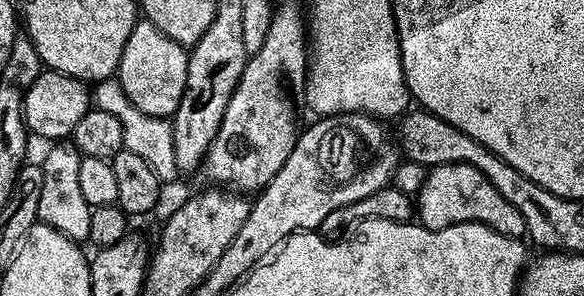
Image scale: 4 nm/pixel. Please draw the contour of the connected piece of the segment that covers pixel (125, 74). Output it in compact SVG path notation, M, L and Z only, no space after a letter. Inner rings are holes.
M138 20L122 51L117 80L127 98L139 110L154 117L174 116L184 94L185 81L188 79L188 52L184 46L169 39L158 31L151 21Z

